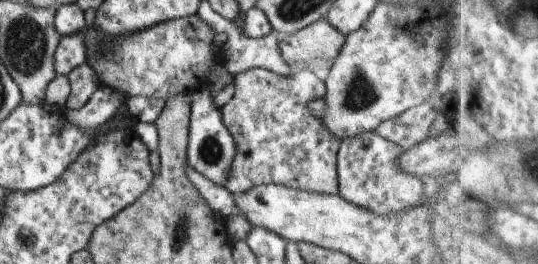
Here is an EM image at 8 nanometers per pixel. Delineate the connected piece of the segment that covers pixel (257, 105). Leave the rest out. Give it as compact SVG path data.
M251 68L238 73L233 82L235 94L220 108L223 123L233 136L236 145L230 168L226 173L225 189L237 195L261 184L281 184L306 192L337 194L336 163L340 143L338 137L322 124L322 117L317 117L317 113L313 113L313 99L324 97L326 82L310 70L292 73L290 76L280 76L264 68Z

